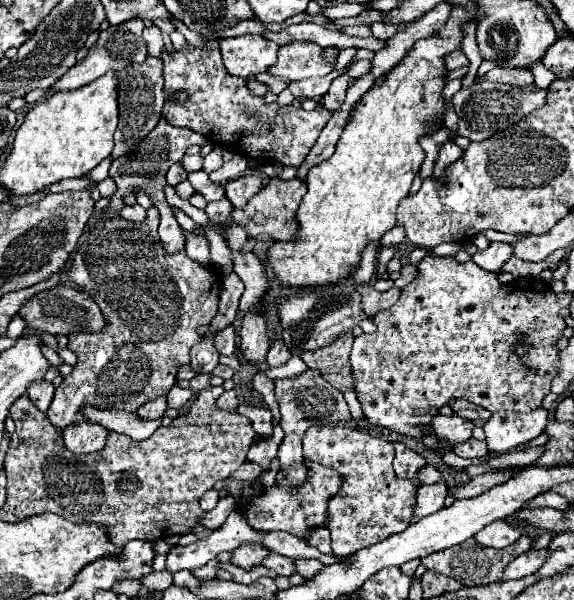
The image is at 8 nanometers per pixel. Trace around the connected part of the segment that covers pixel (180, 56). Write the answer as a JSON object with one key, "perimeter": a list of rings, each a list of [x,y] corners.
{"perimeter":[[[208,34],[206,44],[202,48],[186,44],[184,48],[174,48],[172,52],[164,50],[162,52],[162,62],[164,62],[164,94],[172,96],[178,92],[188,94],[188,98],[182,104],[176,102],[168,102],[164,106],[164,118],[168,120],[168,124],[176,126],[176,128],[190,128],[198,134],[202,134],[210,144],[218,144],[218,146],[226,146],[226,148],[234,149],[240,156],[258,160],[258,162],[266,162],[266,160],[280,160],[280,164],[284,166],[292,166],[296,168],[296,164],[304,164],[304,156],[308,156],[308,152],[312,150],[312,144],[316,144],[316,136],[322,132],[324,124],[330,120],[330,112],[324,106],[318,106],[314,112],[306,112],[302,108],[294,108],[294,106],[280,106],[278,102],[266,104],[262,96],[256,96],[248,90],[246,80],[230,76],[222,64],[222,56],[220,56],[220,46],[218,46],[218,36]]]}

